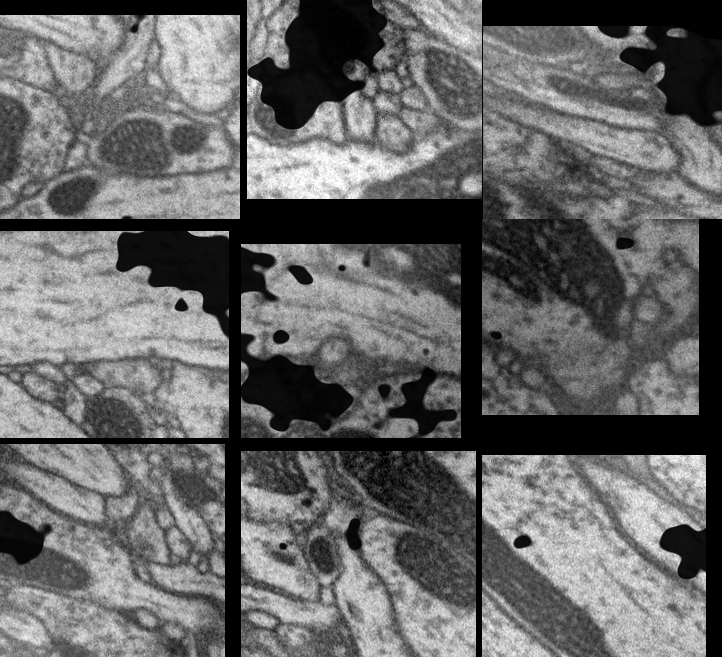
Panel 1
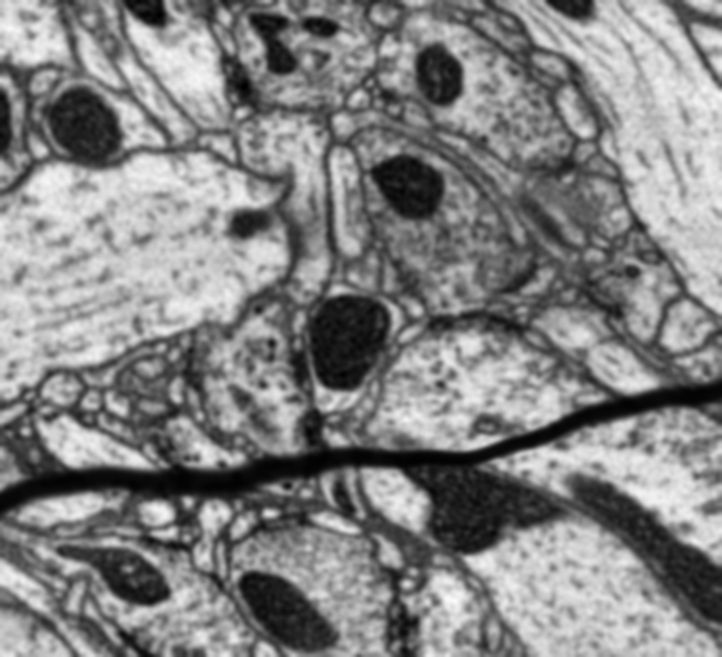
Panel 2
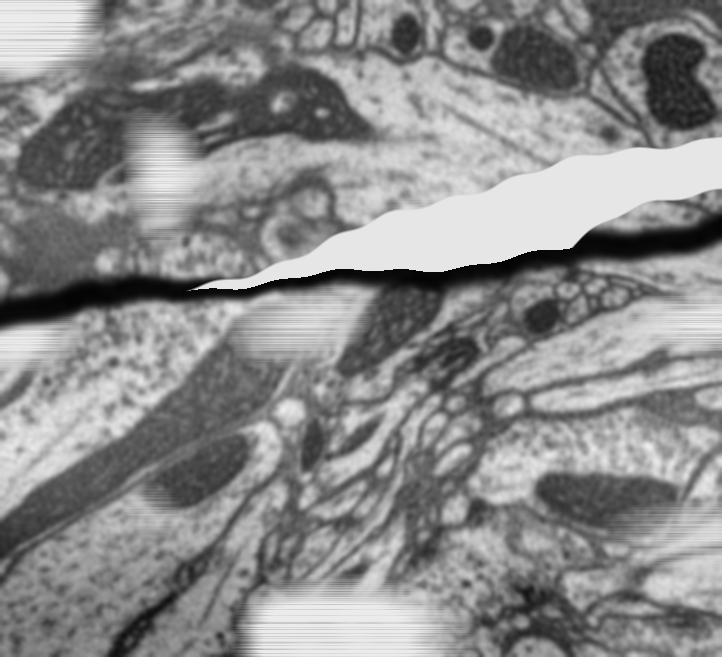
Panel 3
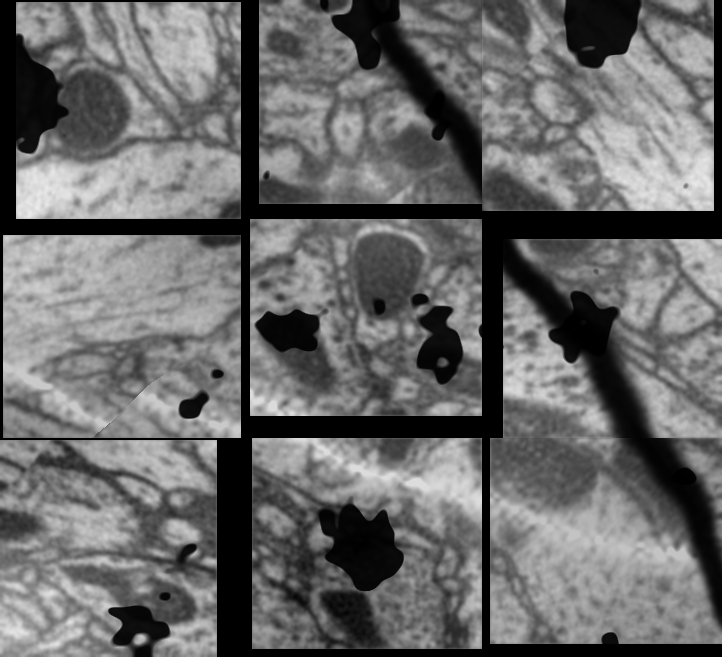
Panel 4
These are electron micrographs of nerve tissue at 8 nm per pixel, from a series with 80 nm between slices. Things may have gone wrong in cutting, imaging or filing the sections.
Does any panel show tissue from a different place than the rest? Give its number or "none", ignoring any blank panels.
none

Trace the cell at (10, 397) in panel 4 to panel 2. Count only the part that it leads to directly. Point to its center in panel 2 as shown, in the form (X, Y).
(63, 390)

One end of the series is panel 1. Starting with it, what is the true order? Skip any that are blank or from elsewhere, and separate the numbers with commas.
1, 3, 4, 2

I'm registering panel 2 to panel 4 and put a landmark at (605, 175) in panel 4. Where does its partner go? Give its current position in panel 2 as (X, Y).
(634, 196)

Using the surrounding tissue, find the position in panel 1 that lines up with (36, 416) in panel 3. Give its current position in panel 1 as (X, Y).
(605, 554)

